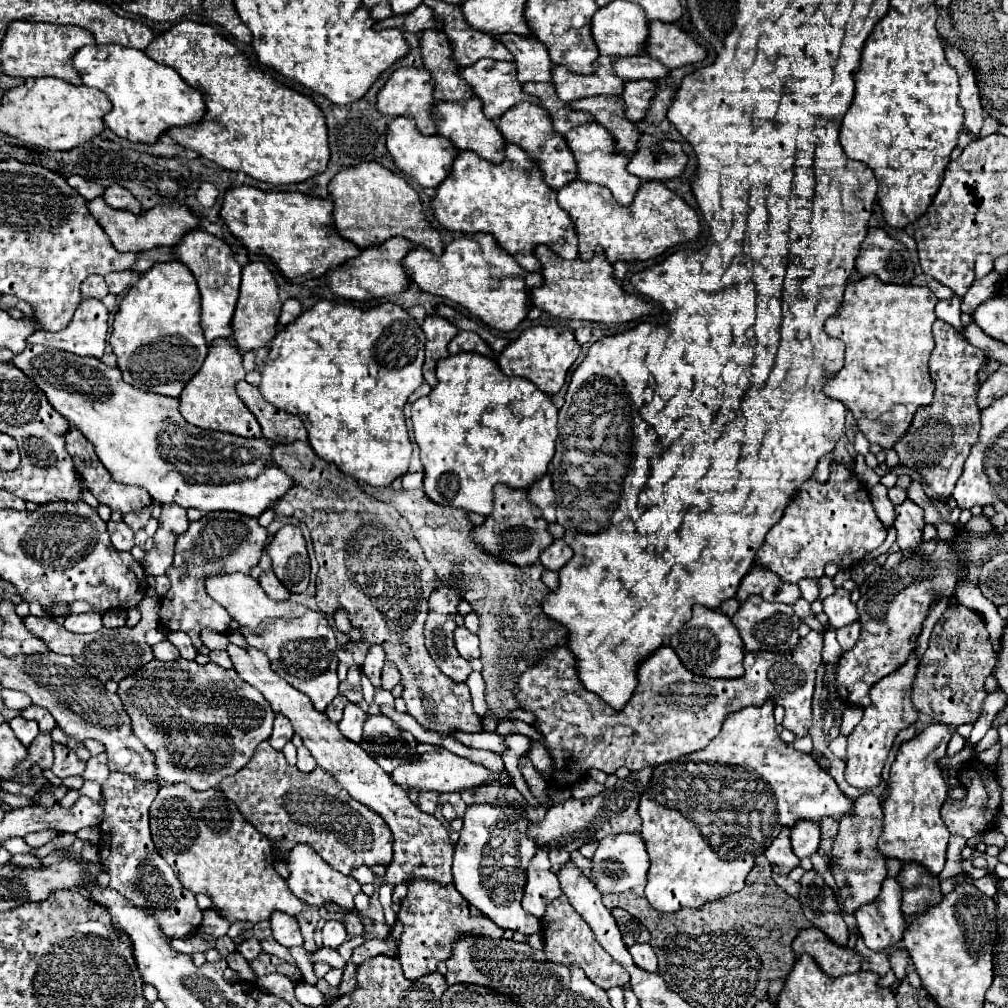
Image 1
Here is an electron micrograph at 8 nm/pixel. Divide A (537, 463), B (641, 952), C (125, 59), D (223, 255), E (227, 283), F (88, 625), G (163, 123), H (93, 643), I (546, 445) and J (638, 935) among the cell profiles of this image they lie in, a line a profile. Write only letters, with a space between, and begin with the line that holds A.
A I
B
C G
D E
F
H
J

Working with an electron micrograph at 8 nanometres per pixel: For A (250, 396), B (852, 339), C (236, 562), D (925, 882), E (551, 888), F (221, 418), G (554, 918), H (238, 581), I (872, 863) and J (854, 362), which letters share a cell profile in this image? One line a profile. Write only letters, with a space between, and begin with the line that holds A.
A
B J
C
D
E
F
G
H
I

